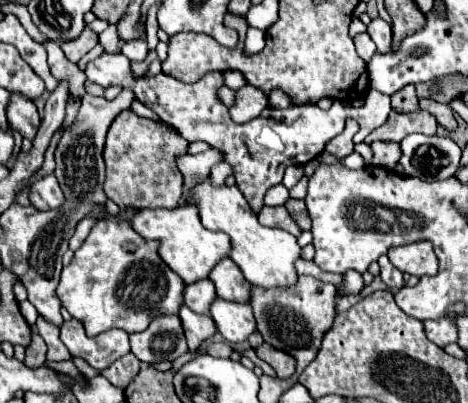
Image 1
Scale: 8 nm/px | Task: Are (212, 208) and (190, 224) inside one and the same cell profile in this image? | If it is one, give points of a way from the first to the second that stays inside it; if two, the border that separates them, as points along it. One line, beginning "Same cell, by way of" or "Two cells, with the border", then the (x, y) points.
Two cells, with the border (187, 204), (195, 205), (198, 208), (200, 221), (206, 229), (221, 231), (230, 237), (231, 247), (228, 257)

